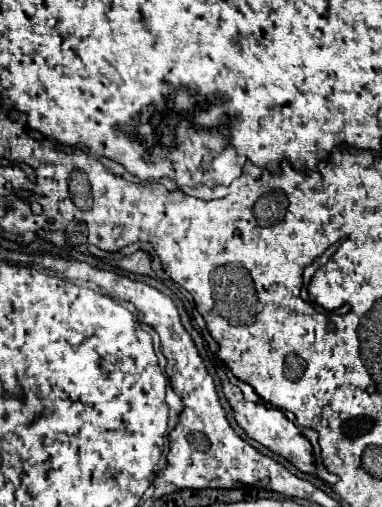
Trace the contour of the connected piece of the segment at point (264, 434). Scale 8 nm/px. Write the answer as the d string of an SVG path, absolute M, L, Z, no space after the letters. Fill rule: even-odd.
M222 373L222 389L224 389L224 395L234 411L234 419L236 423L246 431L246 435L254 441L258 441L260 445L264 445L266 449L270 449L272 453L284 457L286 461L290 461L296 469L300 469L302 473L308 473L308 475L316 475L316 461L314 461L314 449L310 445L310 441L300 433L300 429L290 423L286 419L286 415L274 407L262 407L258 403L248 403L244 399L244 395L240 393L240 389L236 389L234 385L230 385L230 381L226 379L226 375Z

